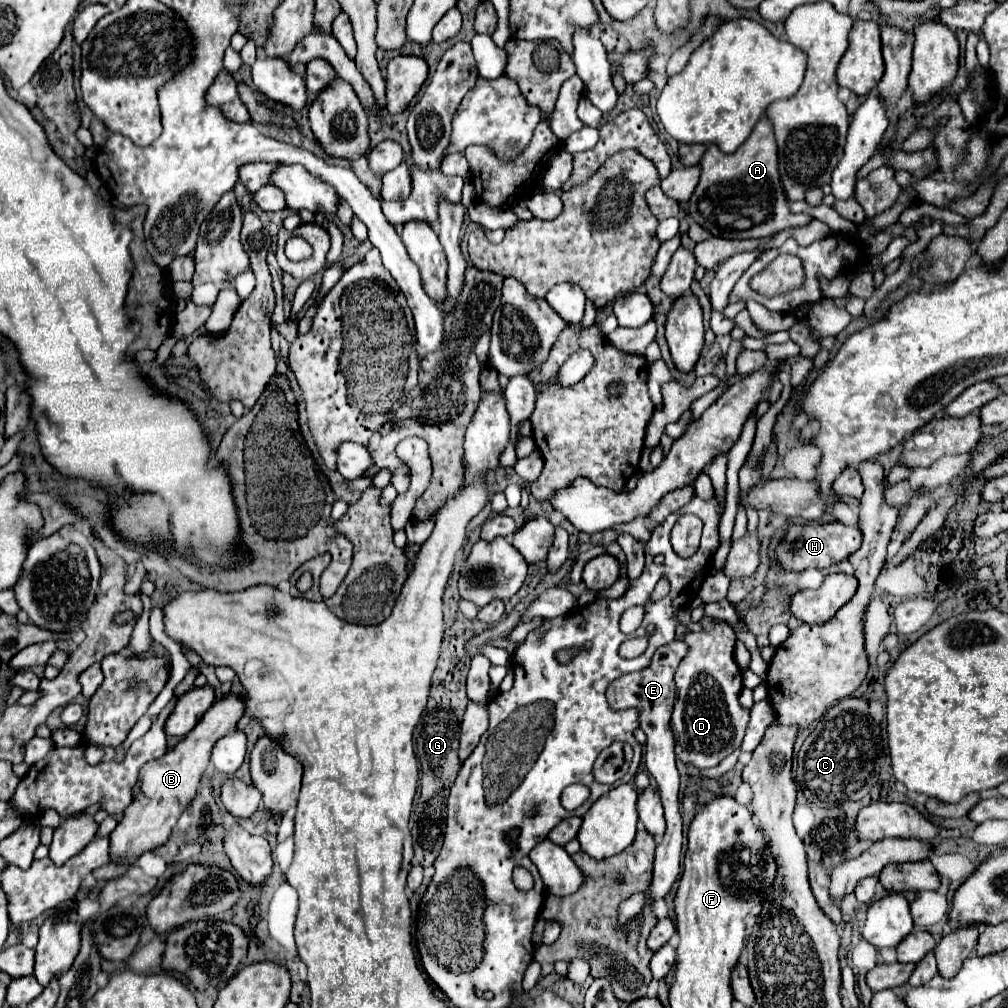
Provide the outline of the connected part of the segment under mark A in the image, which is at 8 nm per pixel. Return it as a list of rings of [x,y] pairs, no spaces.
[[[762,118],[754,126],[754,132],[734,154],[724,154],[716,146],[708,146],[700,160],[700,170],[700,182],[688,200],[688,208],[692,220],[712,232],[712,236],[730,240],[766,238],[786,228],[806,226],[812,220],[810,214],[792,216],[788,210],[790,204],[784,196],[778,176],[778,150],[774,130],[768,118]]]

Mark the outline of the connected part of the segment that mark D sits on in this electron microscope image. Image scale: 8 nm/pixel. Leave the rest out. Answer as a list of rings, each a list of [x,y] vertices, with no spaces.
[[[702,620],[702,632],[690,632],[684,642],[690,646],[686,658],[676,670],[676,704],[672,712],[672,732],[676,738],[676,758],[686,766],[706,770],[718,766],[728,754],[740,748],[746,734],[750,712],[740,706],[742,670],[734,660],[736,634],[728,624]]]

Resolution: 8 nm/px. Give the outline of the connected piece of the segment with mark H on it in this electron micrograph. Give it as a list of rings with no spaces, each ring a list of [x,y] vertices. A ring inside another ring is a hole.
[[[830,522],[822,526],[788,526],[786,538],[778,544],[776,554],[778,554],[778,564],[784,570],[792,572],[802,572],[806,568],[830,568],[832,564],[848,558],[854,550],[858,550],[862,544],[862,532],[854,526],[844,526],[840,522]]]

